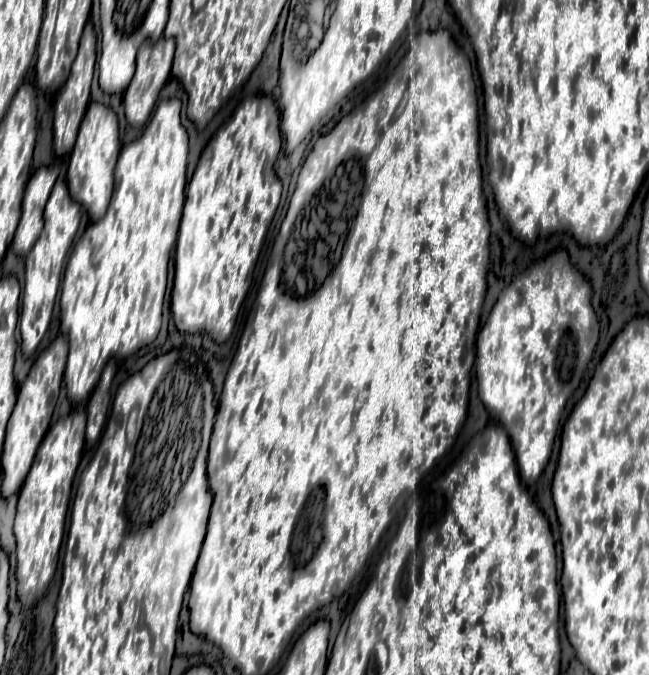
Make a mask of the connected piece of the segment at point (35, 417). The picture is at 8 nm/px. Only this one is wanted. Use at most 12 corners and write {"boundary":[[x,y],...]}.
{"boundary":[[61,334],[19,386],[1,458],[17,494],[49,430],[67,360]]}

